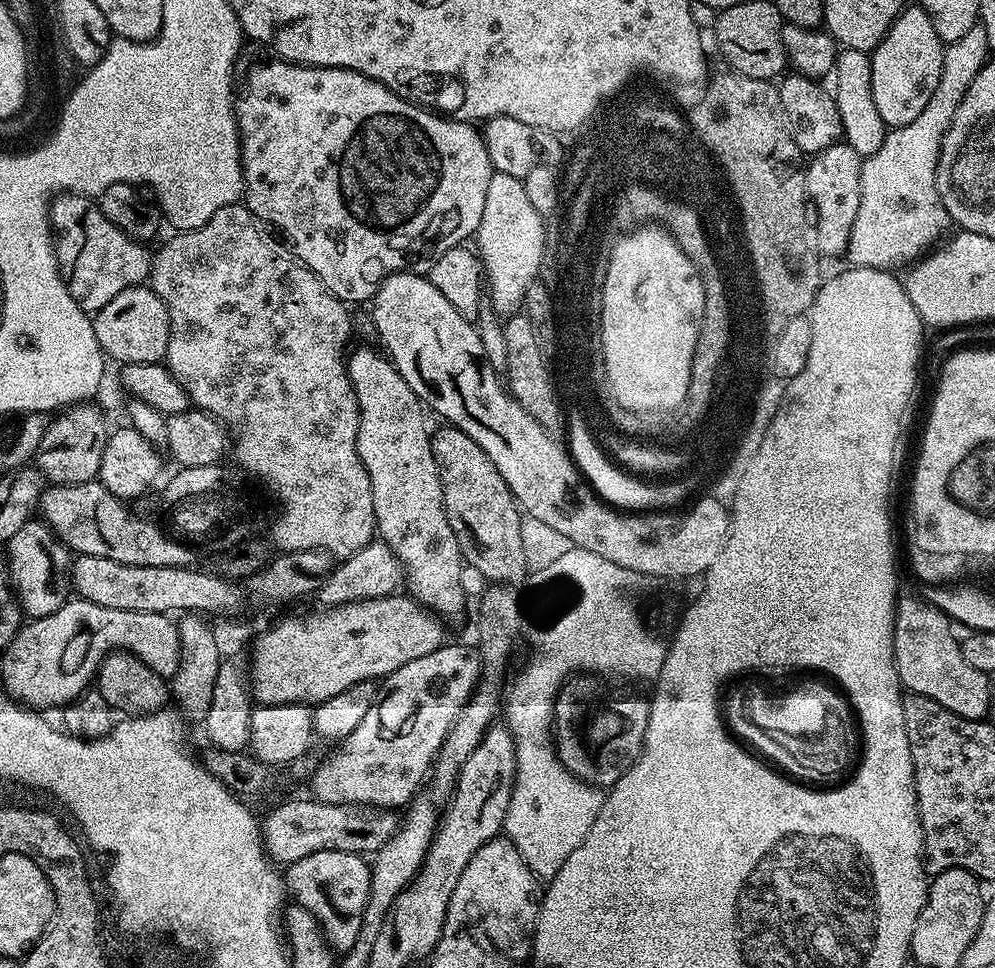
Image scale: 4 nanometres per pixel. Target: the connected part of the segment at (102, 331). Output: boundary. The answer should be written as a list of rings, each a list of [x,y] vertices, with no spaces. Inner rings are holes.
[[[151,287],[127,288],[122,294],[117,294],[102,306],[102,310],[95,313],[92,325],[94,334],[98,338],[100,348],[109,361],[120,360],[121,365],[133,364],[134,362],[150,362],[159,364],[168,355],[168,343],[170,342],[170,318],[162,298],[152,291]]]

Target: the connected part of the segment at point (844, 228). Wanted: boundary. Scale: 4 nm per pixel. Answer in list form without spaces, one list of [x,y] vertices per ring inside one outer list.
[[[845,142],[815,153],[807,161],[804,177],[812,207],[816,209],[816,246],[825,257],[843,257],[848,251],[850,230],[854,230],[854,218],[858,218],[858,202],[862,182],[860,166],[862,157]]]

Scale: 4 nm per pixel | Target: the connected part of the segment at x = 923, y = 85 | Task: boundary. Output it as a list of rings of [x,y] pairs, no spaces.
[[[909,6],[888,27],[879,46],[872,49],[874,103],[878,106],[882,122],[889,129],[914,122],[914,118],[926,110],[926,102],[930,102],[930,94],[934,94],[938,78],[942,78],[945,47],[944,41],[938,38],[938,30],[934,30],[934,22],[927,10]]]

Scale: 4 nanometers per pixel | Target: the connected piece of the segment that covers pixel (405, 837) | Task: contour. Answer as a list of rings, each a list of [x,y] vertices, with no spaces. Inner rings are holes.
[[[420,794],[407,805],[402,816],[402,823],[396,829],[396,835],[391,836],[388,845],[380,848],[371,857],[370,865],[372,881],[370,882],[371,899],[365,907],[364,920],[358,937],[364,940],[364,948],[372,942],[372,936],[378,936],[378,930],[384,924],[384,917],[392,909],[392,903],[398,898],[398,894],[404,891],[416,878],[417,872],[424,864],[428,854],[428,848],[436,837],[438,821],[441,819],[441,809],[436,809],[436,804],[430,797]]]

